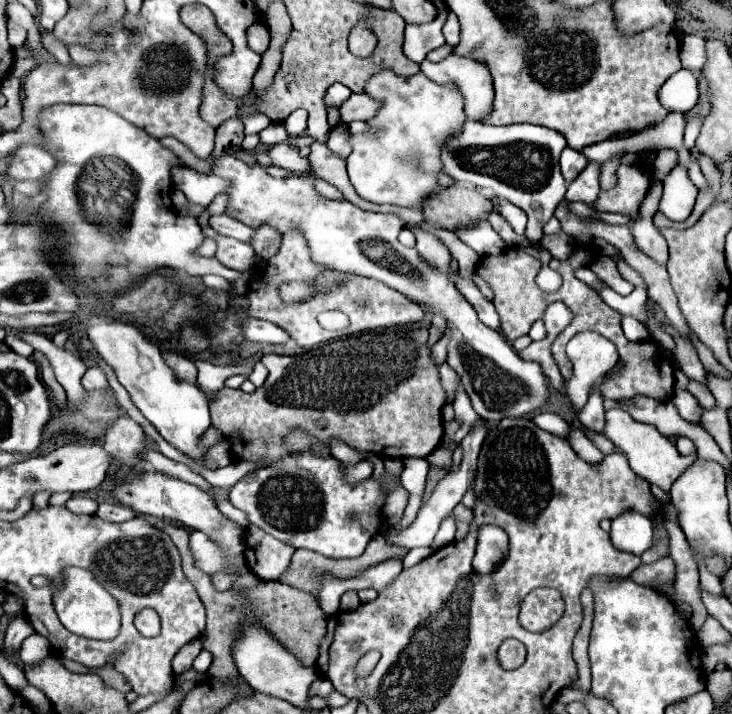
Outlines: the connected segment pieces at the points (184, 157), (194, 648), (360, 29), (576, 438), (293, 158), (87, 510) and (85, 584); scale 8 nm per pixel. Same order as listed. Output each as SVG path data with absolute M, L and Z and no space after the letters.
M172 137L162 138L161 143L173 151L189 168L197 170L197 172L201 172L201 170L209 170L209 164L205 162L205 160L201 160L194 156L192 152L187 149L181 142Z
M200 639L191 641L183 646L172 660L172 668L175 675L179 675L191 668L194 659L203 649Z
M363 16L349 34L349 50L355 56L371 56L375 46L377 46L377 40L367 26L367 16Z
M575 428L575 432L571 432L571 434L573 434L573 436L571 436L569 444L571 444L571 448L573 448L585 462L589 462L589 464L599 464L599 460L603 460L601 450L595 448L581 430Z
M275 144L269 152L273 166L285 168L285 170L293 170L293 172L305 172L311 170L311 164L307 158L299 156L299 150L289 146L289 144Z
M71 496L65 506L71 512L75 512L75 514L95 514L97 512L97 502L93 498L77 498L77 496Z
M65 568L65 586L55 592L55 610L61 624L79 636L95 638L95 640L111 640L119 632L121 616L119 604L115 598L93 578L89 570L83 568Z

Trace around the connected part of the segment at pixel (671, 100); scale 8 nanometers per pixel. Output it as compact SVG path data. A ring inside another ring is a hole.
M679 70L661 86L659 102L669 112L687 112L699 100L697 78L689 70Z

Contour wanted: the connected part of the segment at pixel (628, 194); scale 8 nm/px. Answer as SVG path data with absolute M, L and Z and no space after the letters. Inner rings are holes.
M639 158L639 162L635 164L621 164L617 170L619 184L613 190L603 190L593 208L601 212L625 214L631 220L637 220L641 202L645 200L651 186L651 178L647 176L649 164L645 164L643 160L645 158Z

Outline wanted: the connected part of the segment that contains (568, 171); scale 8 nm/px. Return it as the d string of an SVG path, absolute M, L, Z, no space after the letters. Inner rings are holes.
M565 148L565 150L561 152L559 164L561 164L563 178L565 178L567 184L569 184L569 182L573 182L573 180L579 176L579 172L587 166L587 158L585 158L581 152L573 150L573 148Z

